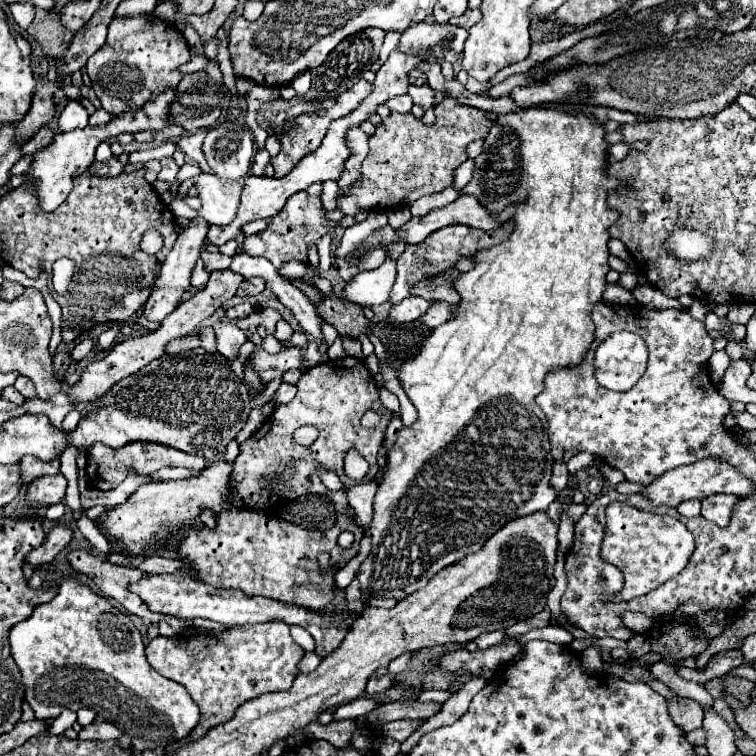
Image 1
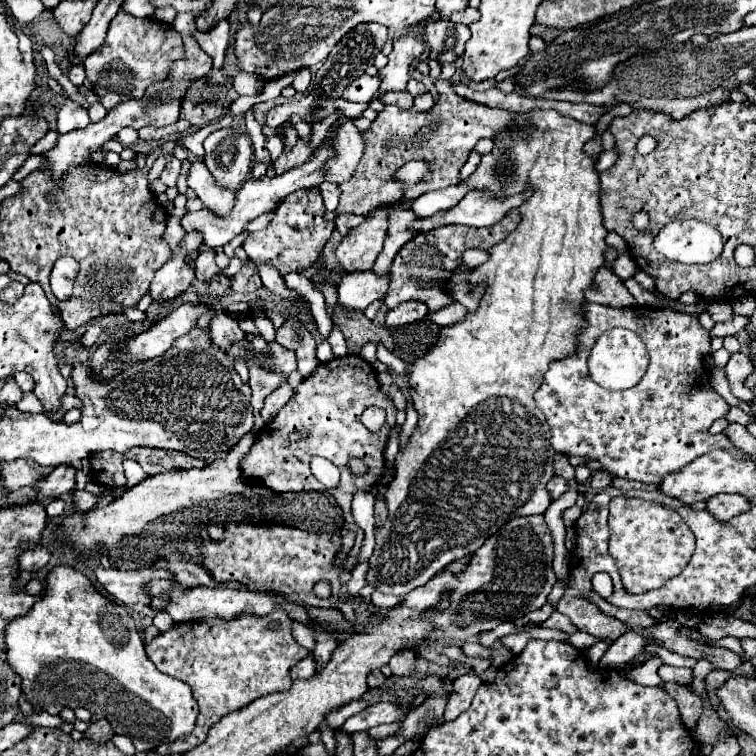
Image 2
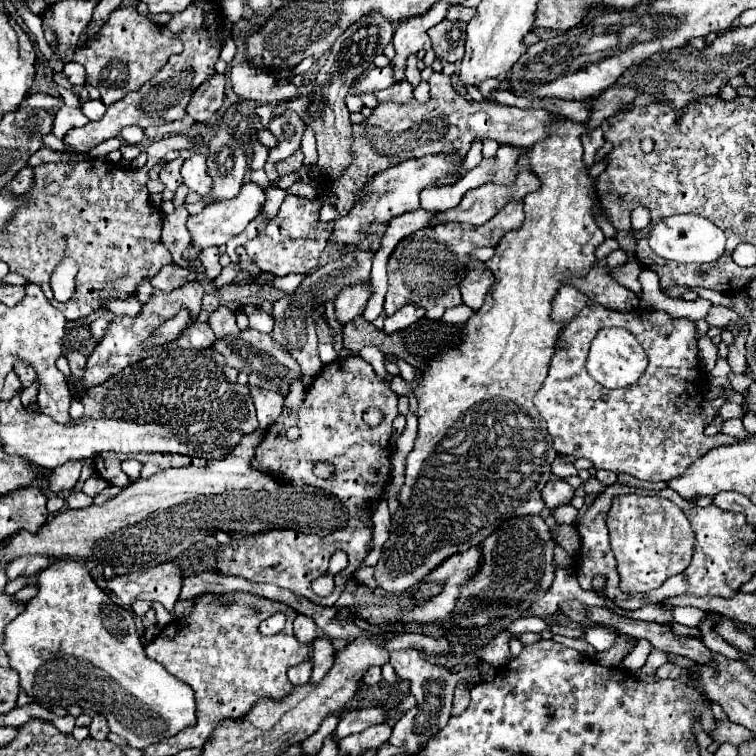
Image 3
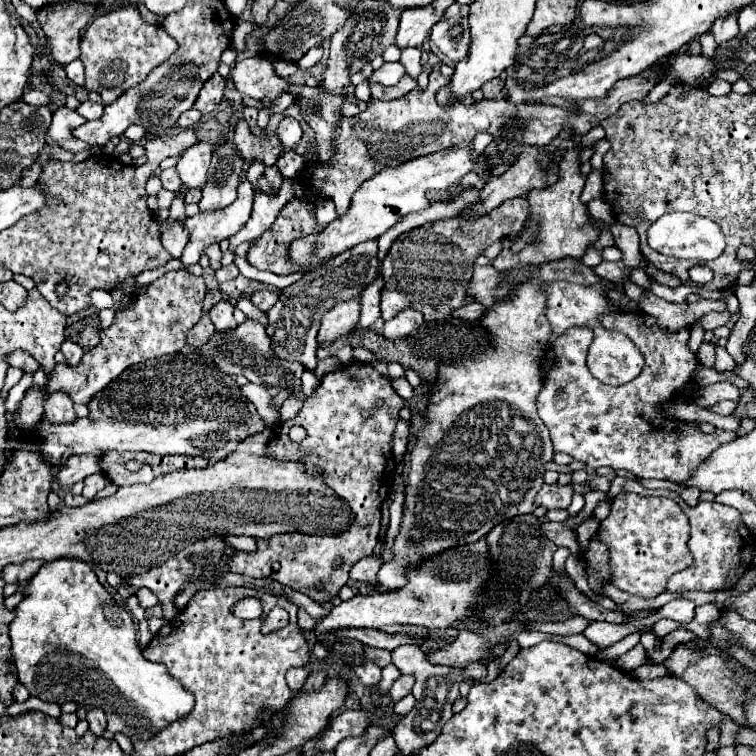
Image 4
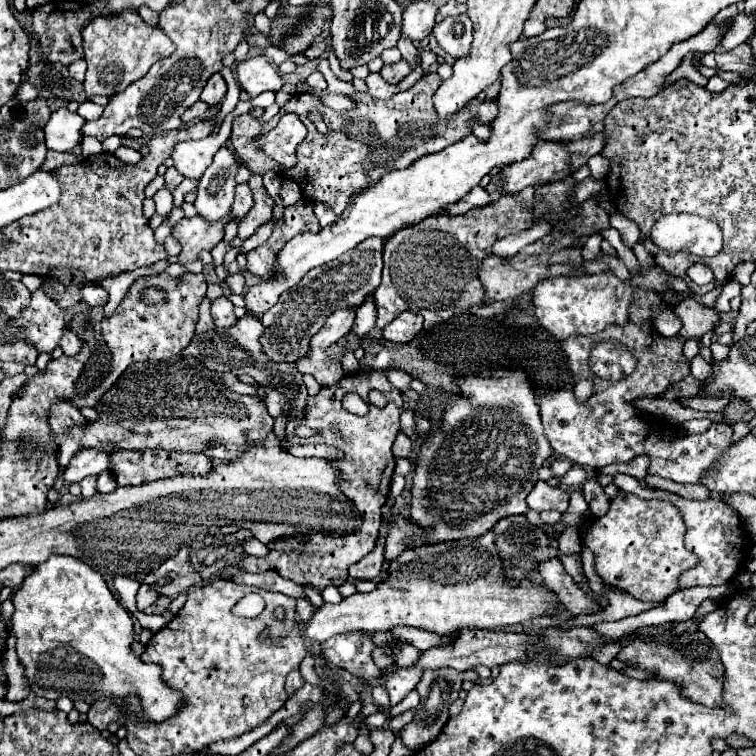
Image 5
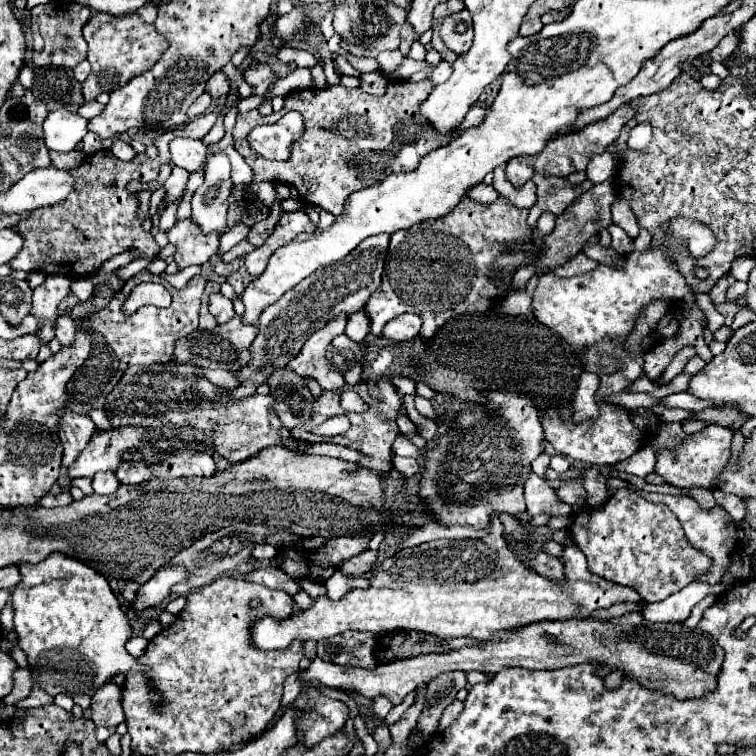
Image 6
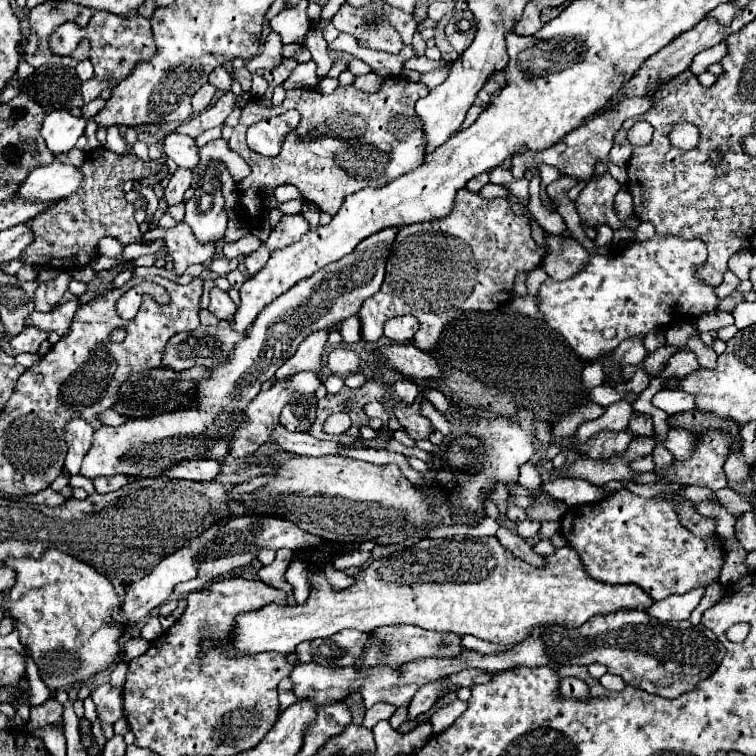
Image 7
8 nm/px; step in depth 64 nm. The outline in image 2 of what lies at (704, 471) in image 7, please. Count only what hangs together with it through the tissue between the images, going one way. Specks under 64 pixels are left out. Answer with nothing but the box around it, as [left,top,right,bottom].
[534,304,740,484]

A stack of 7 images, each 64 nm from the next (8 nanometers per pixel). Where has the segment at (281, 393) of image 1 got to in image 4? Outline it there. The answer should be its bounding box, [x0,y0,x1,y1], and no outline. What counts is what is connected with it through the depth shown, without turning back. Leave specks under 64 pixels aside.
[242,382,280,426]

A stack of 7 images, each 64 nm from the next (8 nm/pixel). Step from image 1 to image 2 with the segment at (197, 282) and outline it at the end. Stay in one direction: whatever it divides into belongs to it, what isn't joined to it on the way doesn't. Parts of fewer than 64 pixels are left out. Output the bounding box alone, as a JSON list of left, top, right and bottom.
[194,250,218,282]

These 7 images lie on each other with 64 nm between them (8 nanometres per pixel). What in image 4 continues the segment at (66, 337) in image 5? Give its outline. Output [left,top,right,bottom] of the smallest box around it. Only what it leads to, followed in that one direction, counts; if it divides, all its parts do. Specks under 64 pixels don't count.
[60,339,84,366]

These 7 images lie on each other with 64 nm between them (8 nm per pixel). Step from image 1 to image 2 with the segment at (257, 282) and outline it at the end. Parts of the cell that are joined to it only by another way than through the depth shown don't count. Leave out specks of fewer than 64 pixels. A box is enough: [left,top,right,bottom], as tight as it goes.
[232,246,262,294]

